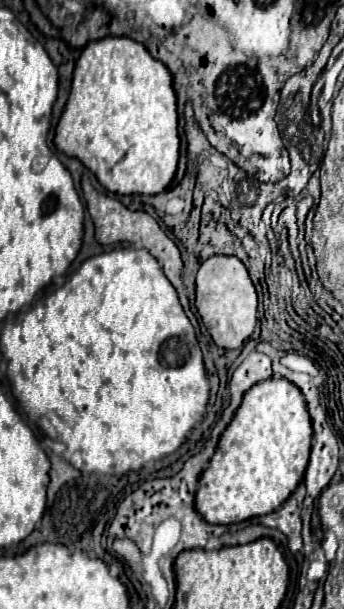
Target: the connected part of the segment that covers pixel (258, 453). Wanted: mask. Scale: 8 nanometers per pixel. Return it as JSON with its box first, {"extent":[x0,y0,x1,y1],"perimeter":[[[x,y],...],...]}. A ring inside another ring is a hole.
{"extent":[196,378,312,524],"perimeter":[[[270,378],[250,388],[236,416],[222,434],[218,448],[212,460],[208,462],[208,468],[200,476],[196,508],[202,514],[202,518],[210,524],[234,524],[278,510],[290,498],[290,492],[294,492],[294,488],[302,482],[310,458],[310,440],[312,418],[306,400],[296,384],[290,384],[290,380],[286,378]]]}

